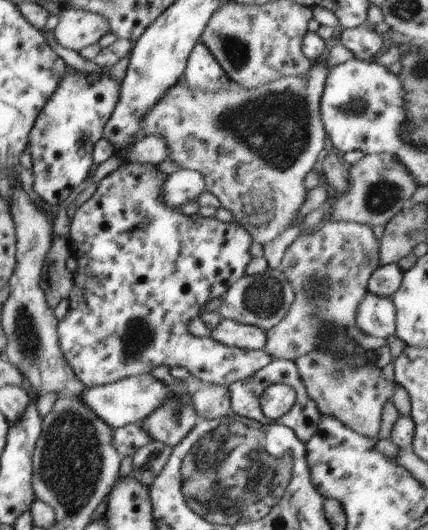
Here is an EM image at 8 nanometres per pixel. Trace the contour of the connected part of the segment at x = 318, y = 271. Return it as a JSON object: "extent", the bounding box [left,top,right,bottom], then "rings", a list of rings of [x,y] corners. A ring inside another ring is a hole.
{"extent":[263,221,387,361],"rings":[[[335,221],[323,224],[321,228],[319,227],[319,230],[315,230],[312,234],[302,232],[295,238],[295,241],[285,251],[280,269],[289,279],[296,295],[287,316],[280,323],[266,331],[266,345],[263,350],[273,361],[279,359],[294,361],[297,357],[319,348],[320,338],[325,333],[338,331],[339,329],[347,331],[348,335],[354,338],[360,344],[360,348],[369,355],[373,355],[380,346],[387,345],[385,339],[363,334],[355,324],[357,307],[363,295],[368,291],[368,280],[371,278],[373,271],[379,266],[379,248],[380,242],[374,235],[372,227],[354,222]],[[313,281],[321,281],[324,288],[317,291],[312,284]]]}

